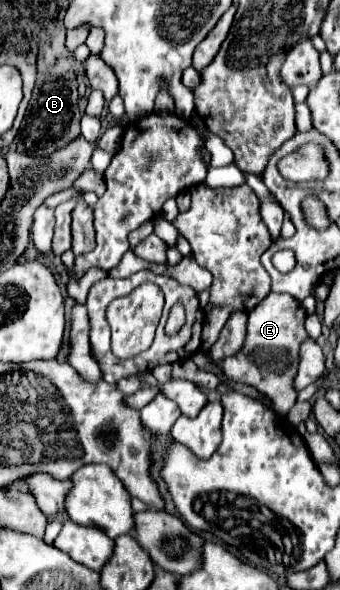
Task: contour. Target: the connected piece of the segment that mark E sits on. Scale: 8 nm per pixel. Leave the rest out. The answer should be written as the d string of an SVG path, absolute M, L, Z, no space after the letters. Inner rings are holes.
M269 294L257 304L247 322L247 340L239 354L225 358L225 378L257 388L267 394L272 401L272 409L279 416L287 416L289 408L297 400L297 390L293 390L293 378L297 374L299 346L309 338L305 330L305 310L289 294ZM263 356L263 364L261 364Z

